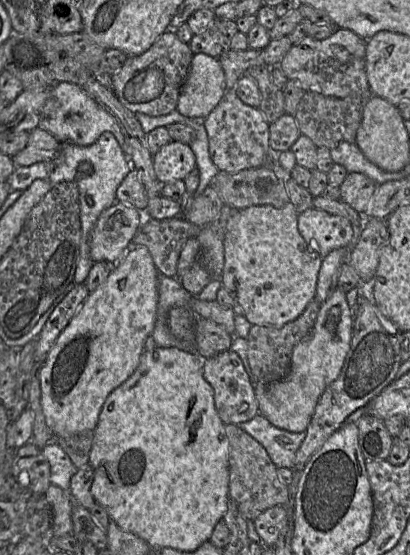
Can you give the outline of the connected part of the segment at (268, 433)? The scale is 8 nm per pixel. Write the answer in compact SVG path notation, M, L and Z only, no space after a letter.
M261 413L246 422L236 424L258 441L277 468L294 469L296 451L306 437L305 432L289 432L274 426Z

